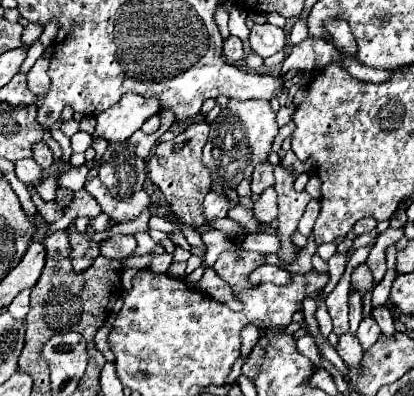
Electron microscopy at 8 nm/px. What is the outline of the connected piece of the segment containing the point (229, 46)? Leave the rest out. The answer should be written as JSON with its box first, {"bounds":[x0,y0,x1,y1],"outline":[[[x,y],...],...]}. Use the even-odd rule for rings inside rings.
{"bounds":[224,35,244,61],"outline":[[[230,35],[230,37],[224,41],[224,57],[226,57],[228,61],[240,61],[242,55],[244,55],[244,51],[242,51],[242,41],[240,41],[238,37]]]}

